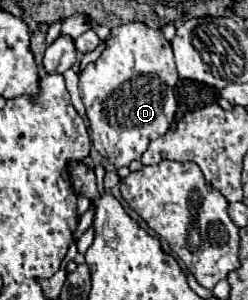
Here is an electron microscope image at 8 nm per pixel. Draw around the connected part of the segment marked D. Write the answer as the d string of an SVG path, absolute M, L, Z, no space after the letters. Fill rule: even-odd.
M140 21L114 27L104 53L94 63L88 63L80 71L80 95L86 107L86 117L90 123L88 129L94 149L102 157L106 157L106 161L112 163L116 169L128 167L130 161L140 159L142 153L148 149L148 143L162 137L168 131L170 123L174 121L176 83L178 83L178 73L172 57L172 47L164 39L160 29L150 29Z

